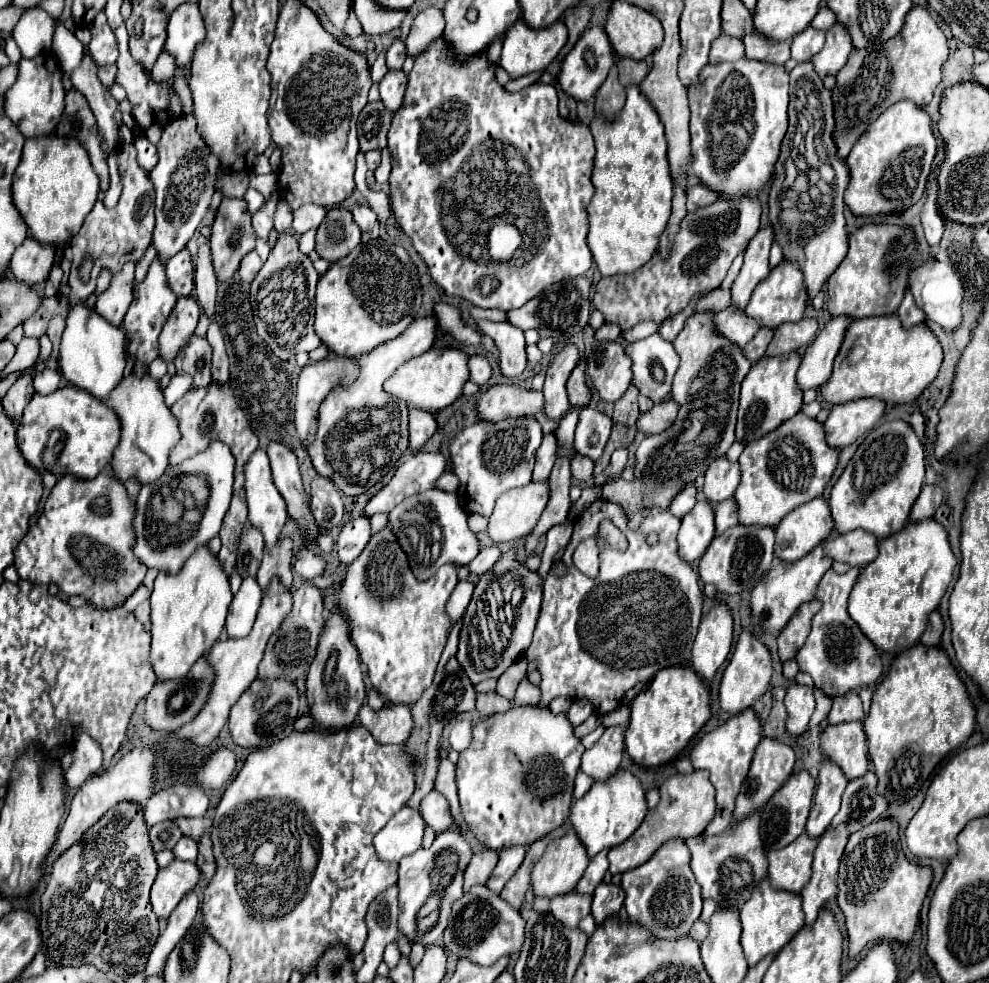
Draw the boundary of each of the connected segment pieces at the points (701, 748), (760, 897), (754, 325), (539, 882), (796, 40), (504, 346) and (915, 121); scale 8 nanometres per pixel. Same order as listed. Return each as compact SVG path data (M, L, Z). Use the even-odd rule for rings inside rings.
M743 711L743 715L733 715L729 721L725 721L721 727L717 727L711 733L705 733L701 741L691 749L691 763L695 769L707 769L711 773L711 783L717 791L717 813L713 821L707 827L709 835L725 831L725 827L731 823L731 815L735 809L735 799L739 795L741 783L749 771L751 757L755 747L761 741L761 723L759 717L751 711Z
M767 877L761 879L759 887L755 887L755 891L751 893L751 899L739 911L741 911L741 925L743 925L741 945L749 965L759 963L769 953L777 953L805 925L799 895L773 889Z
M727 307L715 315L715 327L729 341L739 343L739 347L743 347L761 329L761 323L757 319L751 319L745 311L739 311L735 307Z
M569 827L559 841L547 845L541 861L535 865L531 873L533 895L555 897L573 891L587 865L587 849Z
M807 27L805 31L801 31L799 35L793 37L791 43L791 57L801 63L801 61L809 61L825 43L825 31L815 29L815 27Z
M489 320L477 321L478 327L497 345L501 359L501 373L507 379L519 377L525 371L525 339L523 331L507 323L493 323Z
M909 99L887 107L865 129L845 159L851 177L845 191L847 207L853 211L853 215L903 213L925 193L925 183L935 153L937 139L931 129L931 117L923 107L917 107Z

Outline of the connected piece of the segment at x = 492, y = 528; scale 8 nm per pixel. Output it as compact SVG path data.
M531 481L527 487L505 491L489 517L489 537L495 543L521 539L533 531L549 501L549 483Z

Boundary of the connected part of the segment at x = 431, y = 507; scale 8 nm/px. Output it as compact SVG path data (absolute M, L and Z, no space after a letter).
M431 489L413 497L407 497L389 513L389 523L399 539L399 545L407 553L413 575L419 581L429 579L441 565L467 565L479 553L479 539L467 527L467 513L459 507L455 493Z

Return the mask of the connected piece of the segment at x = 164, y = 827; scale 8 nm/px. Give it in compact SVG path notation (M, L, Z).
M165 821L165 823L153 825L149 829L149 837L155 851L165 851L165 849L173 849L173 845L183 837L183 833L173 821Z

